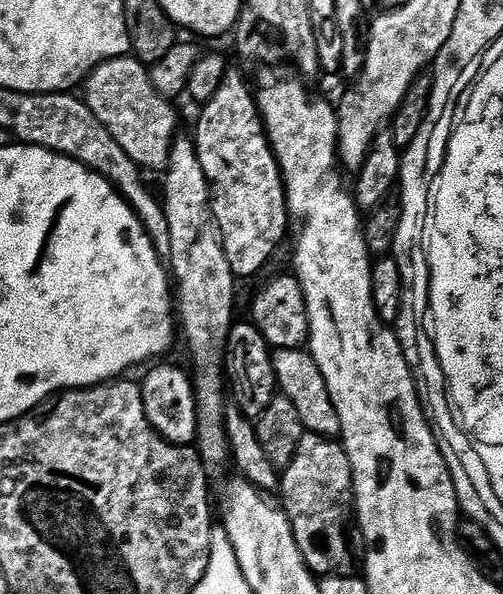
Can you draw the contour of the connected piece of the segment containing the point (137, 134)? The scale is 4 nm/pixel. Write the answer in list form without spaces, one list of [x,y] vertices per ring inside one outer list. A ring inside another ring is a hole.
[[[131,54],[106,60],[91,71],[85,81],[86,88],[85,102],[89,110],[93,110],[97,122],[117,138],[117,146],[121,146],[140,168],[162,173],[180,131],[179,116],[175,113],[176,105],[153,86],[148,65]]]

